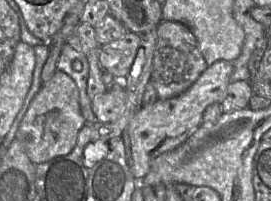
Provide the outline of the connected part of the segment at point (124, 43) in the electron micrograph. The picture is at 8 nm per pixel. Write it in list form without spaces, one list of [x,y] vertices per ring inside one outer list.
[[[128,32],[122,38],[100,45],[99,64],[105,72],[117,78],[126,78],[133,65],[141,43],[141,36]]]

